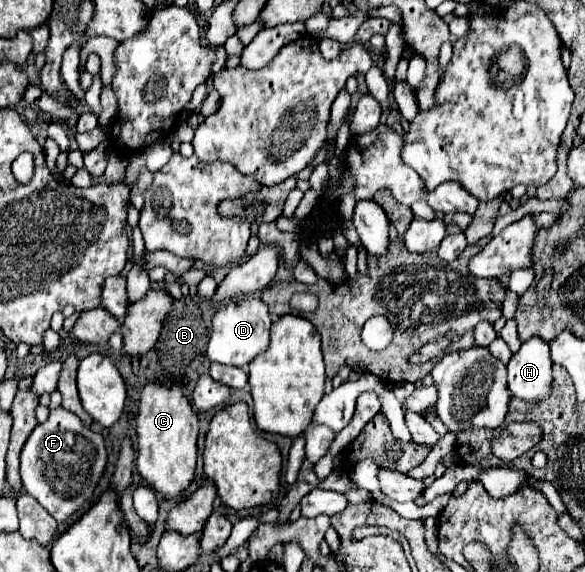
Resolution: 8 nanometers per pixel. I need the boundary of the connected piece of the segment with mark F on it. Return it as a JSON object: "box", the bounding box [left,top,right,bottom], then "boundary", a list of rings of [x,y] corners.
{"box":[21,407,107,523],"boundary":[[[61,407],[51,409],[49,419],[37,425],[21,451],[21,481],[25,491],[57,521],[69,523],[95,499],[95,489],[107,465],[105,441],[87,429],[77,415]]]}

